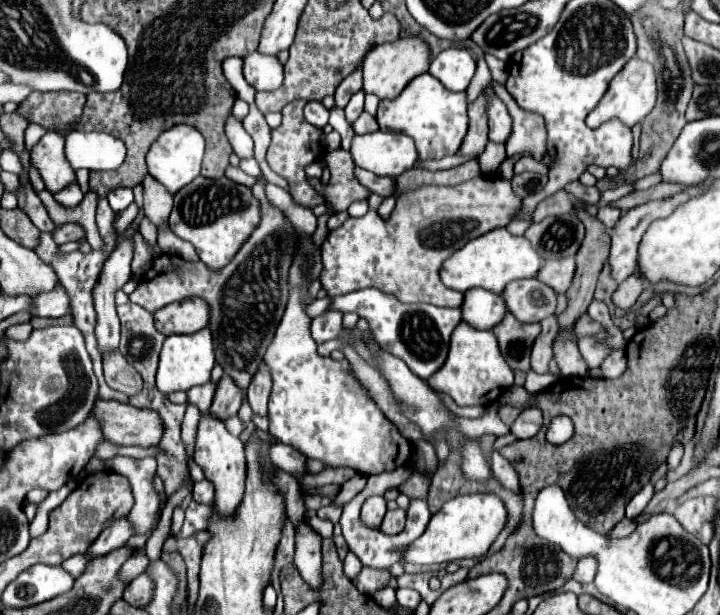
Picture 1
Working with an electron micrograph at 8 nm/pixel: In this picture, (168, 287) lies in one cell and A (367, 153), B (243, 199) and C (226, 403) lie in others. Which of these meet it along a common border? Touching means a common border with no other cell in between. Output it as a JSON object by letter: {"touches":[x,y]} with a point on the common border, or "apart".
{"A":"apart","B":{"touches":[247,238]},"C":{"touches":[235,383]}}

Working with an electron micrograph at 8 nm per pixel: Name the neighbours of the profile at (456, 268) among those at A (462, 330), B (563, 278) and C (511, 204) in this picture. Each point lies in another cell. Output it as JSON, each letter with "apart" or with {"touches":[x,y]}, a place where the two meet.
{"A":"apart","B":{"touches":[539,269]},"C":{"touches":[454,251]}}

